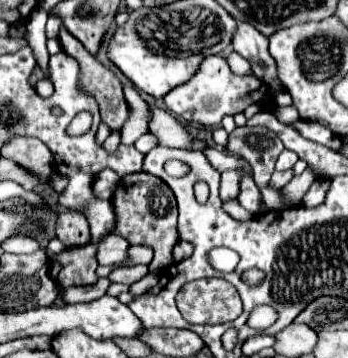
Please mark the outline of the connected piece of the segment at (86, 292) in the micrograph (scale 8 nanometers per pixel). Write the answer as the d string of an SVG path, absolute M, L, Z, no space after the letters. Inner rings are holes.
M98 279L98 283L88 285L88 287L62 287L56 285L58 295L64 303L86 303L86 301L94 301L98 297L102 297L108 289L110 281L108 279Z

